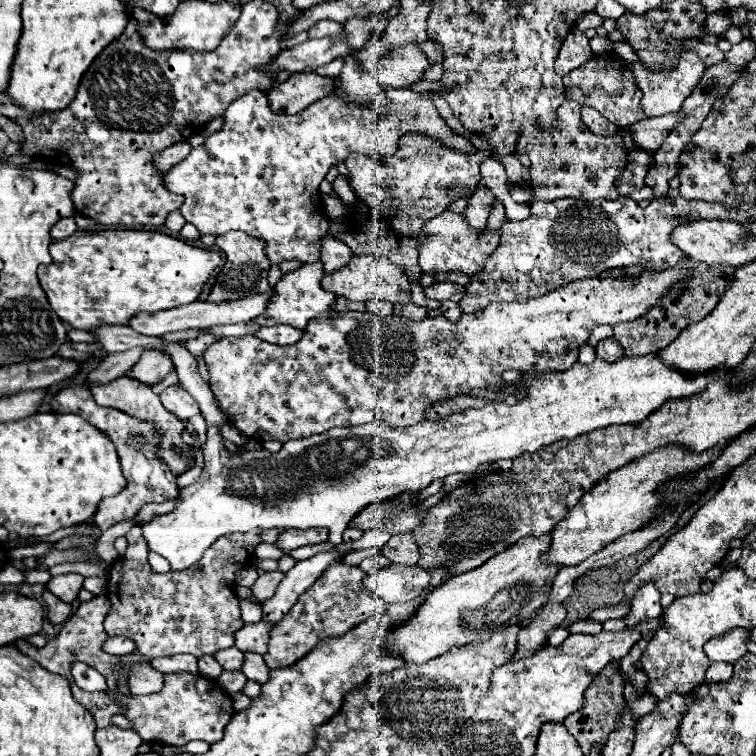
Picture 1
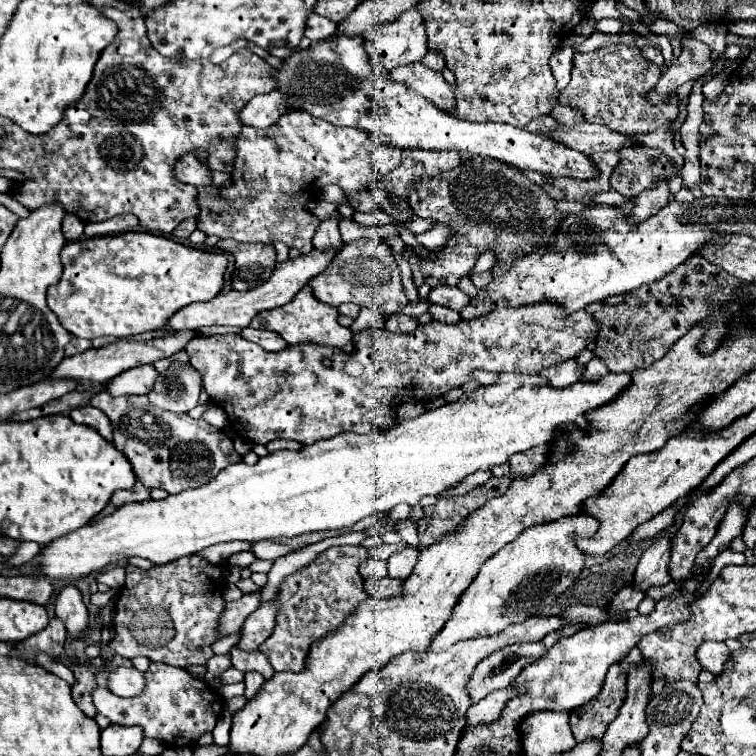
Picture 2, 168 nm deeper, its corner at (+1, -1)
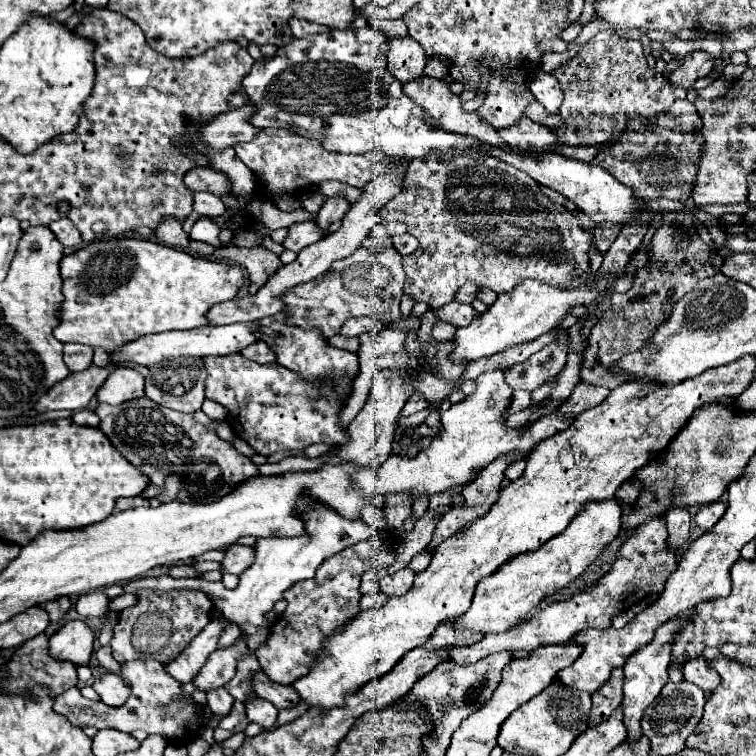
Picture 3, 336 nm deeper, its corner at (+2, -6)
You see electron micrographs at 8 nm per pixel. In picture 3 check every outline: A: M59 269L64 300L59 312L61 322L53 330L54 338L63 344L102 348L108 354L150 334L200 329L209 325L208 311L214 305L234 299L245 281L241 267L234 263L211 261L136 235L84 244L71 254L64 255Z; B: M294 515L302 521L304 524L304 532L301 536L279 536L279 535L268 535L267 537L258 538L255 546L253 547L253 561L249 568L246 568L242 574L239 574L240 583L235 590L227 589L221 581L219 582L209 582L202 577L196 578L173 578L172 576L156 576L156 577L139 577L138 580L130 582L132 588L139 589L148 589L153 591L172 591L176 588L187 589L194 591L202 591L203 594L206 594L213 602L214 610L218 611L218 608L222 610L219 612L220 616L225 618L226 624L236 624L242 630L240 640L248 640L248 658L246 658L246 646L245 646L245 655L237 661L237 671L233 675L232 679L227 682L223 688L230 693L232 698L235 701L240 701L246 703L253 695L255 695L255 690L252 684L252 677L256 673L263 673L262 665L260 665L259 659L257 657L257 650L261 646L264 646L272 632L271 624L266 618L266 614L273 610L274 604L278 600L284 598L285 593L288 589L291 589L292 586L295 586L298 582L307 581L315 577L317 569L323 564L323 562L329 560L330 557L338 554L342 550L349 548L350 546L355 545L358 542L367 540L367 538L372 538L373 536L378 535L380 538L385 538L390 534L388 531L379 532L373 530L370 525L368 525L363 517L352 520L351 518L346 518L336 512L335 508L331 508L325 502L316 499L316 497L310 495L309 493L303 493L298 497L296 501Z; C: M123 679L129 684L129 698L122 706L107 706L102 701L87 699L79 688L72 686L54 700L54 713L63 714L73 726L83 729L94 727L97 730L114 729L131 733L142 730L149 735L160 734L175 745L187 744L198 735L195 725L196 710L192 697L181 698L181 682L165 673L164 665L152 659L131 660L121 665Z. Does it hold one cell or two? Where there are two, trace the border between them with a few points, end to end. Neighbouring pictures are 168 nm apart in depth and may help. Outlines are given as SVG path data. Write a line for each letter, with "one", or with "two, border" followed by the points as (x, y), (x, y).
A: one
B: one
C: one

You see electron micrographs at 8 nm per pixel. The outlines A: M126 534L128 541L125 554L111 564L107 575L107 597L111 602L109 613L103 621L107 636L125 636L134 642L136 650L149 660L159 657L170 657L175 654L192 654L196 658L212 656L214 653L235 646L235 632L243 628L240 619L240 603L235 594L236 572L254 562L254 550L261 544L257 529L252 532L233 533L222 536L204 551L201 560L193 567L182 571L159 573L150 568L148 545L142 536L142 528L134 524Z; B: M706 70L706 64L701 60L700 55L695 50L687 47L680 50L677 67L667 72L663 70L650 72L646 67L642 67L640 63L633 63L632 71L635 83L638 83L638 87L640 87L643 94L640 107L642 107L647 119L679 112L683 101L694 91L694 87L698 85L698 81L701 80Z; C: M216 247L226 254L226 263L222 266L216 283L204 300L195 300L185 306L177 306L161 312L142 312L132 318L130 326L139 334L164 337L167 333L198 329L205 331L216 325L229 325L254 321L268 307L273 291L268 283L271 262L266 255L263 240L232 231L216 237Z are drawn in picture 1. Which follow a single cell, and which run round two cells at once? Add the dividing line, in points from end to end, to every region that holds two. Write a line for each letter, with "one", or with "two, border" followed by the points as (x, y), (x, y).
A: one
B: one
C: two, border (270, 290), (223, 302), (205, 301)

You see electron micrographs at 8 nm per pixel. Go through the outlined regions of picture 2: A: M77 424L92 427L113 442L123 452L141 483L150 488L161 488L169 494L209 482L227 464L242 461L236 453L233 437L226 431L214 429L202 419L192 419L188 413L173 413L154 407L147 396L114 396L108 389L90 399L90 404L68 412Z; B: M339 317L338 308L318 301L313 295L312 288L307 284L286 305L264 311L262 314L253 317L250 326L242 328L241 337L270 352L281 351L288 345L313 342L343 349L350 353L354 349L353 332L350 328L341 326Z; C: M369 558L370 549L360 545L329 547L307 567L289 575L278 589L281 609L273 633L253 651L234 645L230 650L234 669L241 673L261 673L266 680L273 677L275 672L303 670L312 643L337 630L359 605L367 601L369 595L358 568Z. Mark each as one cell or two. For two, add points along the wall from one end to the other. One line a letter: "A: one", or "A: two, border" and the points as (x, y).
A: two, border (90, 404), (98, 408), (108, 418), (112, 426), (113, 441)
B: two, border (249, 326), (273, 330), (288, 344)
C: two, border (259, 648), (268, 660), (276, 671)

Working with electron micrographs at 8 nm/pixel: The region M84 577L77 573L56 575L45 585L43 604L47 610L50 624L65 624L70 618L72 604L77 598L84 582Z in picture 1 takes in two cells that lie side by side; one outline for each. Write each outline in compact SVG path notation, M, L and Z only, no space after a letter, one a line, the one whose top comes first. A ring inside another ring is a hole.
M77 573L56 575L45 585L56 598L66 601L67 604L77 603L77 598L84 582L84 577Z
M48 589L43 592L43 604L48 612L48 620L52 625L65 624L73 614L72 606L66 601L56 598Z

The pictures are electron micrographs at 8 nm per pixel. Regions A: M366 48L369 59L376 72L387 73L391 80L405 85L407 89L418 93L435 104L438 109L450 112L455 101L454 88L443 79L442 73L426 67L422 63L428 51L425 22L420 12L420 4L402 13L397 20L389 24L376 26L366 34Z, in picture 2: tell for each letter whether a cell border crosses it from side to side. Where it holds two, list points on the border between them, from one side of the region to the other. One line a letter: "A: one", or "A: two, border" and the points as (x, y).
A: two, border (421, 61), (414, 60), (401, 64), (388, 74)

